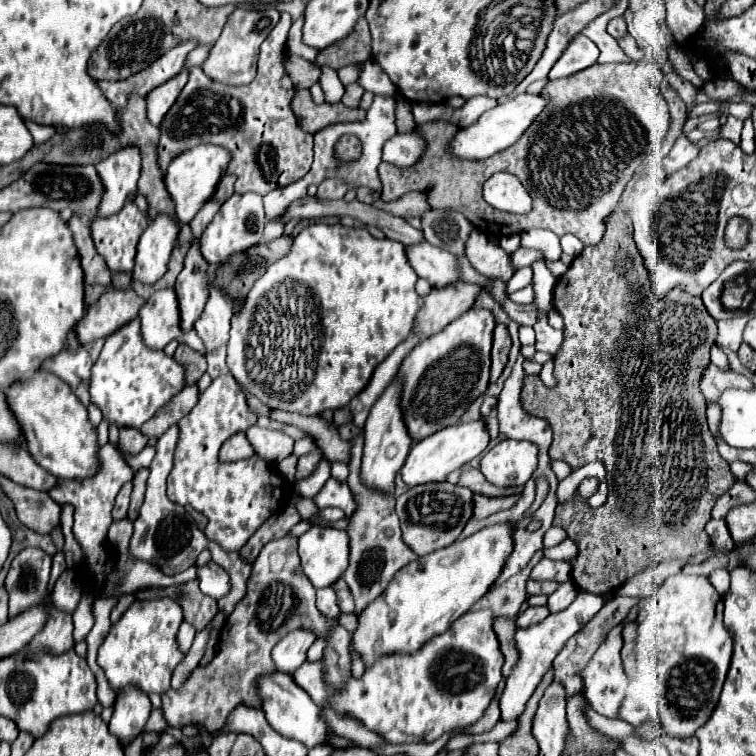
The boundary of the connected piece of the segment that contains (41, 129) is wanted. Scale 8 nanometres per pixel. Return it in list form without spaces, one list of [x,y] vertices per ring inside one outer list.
[[[26,121],[26,127],[28,127],[28,131],[32,133],[36,145],[46,143],[48,139],[52,139],[52,137],[56,135],[56,129],[50,127],[50,125],[40,125],[40,123],[34,123],[34,121],[30,121],[30,123]]]

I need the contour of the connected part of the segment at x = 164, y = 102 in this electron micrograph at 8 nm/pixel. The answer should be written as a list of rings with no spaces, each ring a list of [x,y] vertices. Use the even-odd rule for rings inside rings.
[[[188,71],[178,73],[178,77],[166,81],[166,85],[160,85],[158,89],[154,89],[154,93],[150,93],[150,97],[146,97],[148,101],[148,119],[152,125],[160,127],[164,115],[170,111],[170,107],[176,103],[180,91],[184,89],[188,79]]]

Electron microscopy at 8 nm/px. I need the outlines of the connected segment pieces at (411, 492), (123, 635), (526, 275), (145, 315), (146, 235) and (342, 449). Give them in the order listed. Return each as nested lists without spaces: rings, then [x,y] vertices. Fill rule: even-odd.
[[[424,483],[408,489],[396,499],[396,513],[402,525],[402,541],[418,555],[442,549],[458,539],[472,517],[472,491],[468,487],[442,483]]]
[[[174,599],[134,601],[120,621],[112,625],[98,651],[98,665],[104,669],[110,687],[116,693],[128,685],[136,685],[144,693],[166,693],[170,689],[172,671],[186,657],[176,637],[182,621],[182,607]]]
[[[530,267],[518,269],[518,271],[512,275],[512,279],[508,281],[508,293],[514,293],[514,291],[518,291],[518,289],[523,289],[530,285],[532,276],[533,273]]]
[[[174,289],[156,291],[146,301],[146,305],[140,309],[140,333],[148,349],[160,351],[170,343],[170,339],[176,339],[204,353],[202,339],[194,331],[182,333],[178,329],[178,301]]]
[[[156,217],[148,229],[142,233],[136,253],[136,265],[132,271],[132,281],[152,285],[164,273],[168,257],[176,245],[180,225],[172,217]]]
[[[272,411],[272,419],[278,419],[282,423],[292,423],[300,427],[304,433],[312,435],[318,447],[324,451],[328,461],[342,461],[348,463],[348,453],[350,453],[350,443],[342,441],[336,433],[336,427],[328,425],[320,417],[308,417],[300,413],[288,413],[288,411]]]

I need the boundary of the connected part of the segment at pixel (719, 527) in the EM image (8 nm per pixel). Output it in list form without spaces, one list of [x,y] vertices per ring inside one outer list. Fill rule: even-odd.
[[[710,519],[710,521],[706,523],[706,533],[708,533],[710,539],[714,541],[714,547],[724,549],[724,551],[734,549],[734,541],[732,541],[732,537],[730,537],[730,531],[728,531],[724,519]]]

